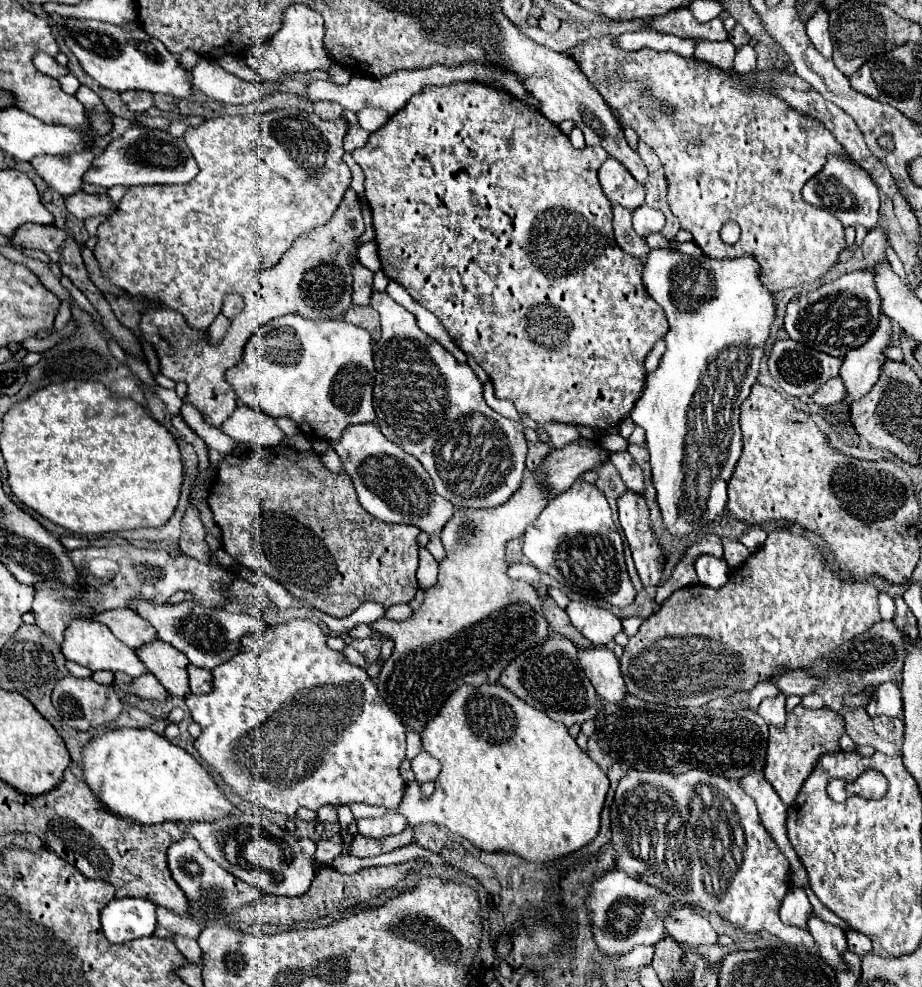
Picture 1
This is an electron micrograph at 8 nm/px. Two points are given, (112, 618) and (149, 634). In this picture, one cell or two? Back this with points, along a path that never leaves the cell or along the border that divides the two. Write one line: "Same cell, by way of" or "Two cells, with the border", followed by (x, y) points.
Same cell, by way of (133, 620)

